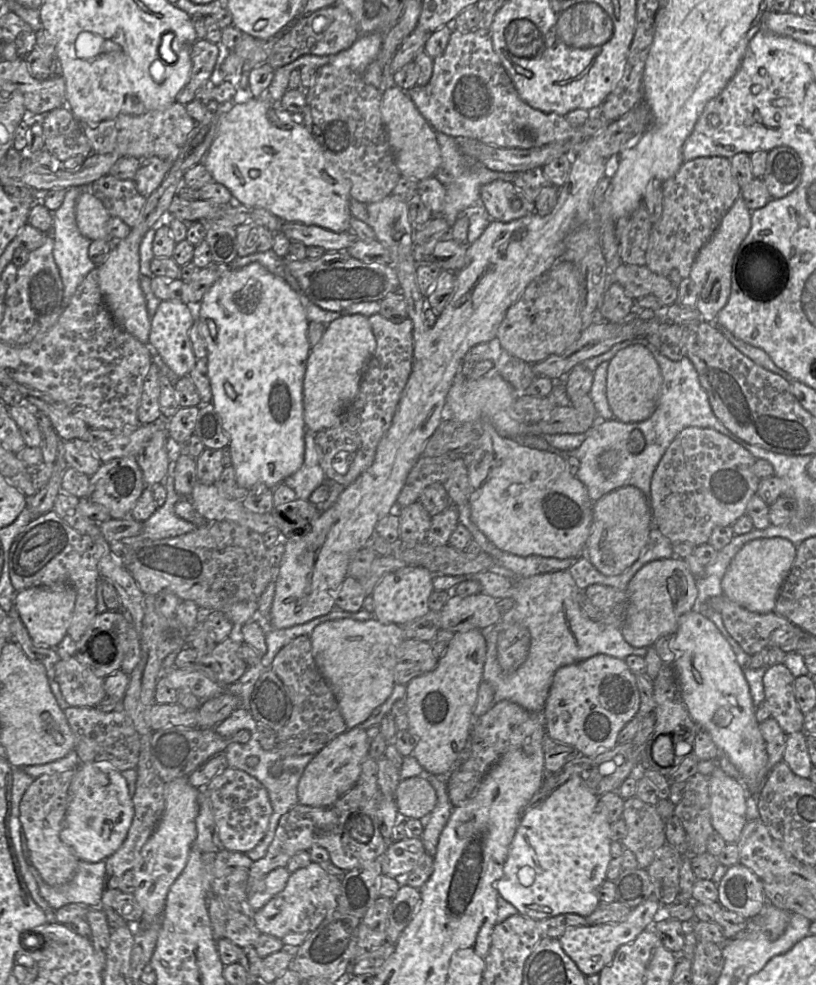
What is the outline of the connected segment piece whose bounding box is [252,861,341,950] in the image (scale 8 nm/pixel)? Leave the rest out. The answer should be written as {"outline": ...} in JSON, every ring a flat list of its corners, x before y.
{"outline":[[311,862,291,873,286,887,262,909,253,912,252,918,262,934,279,938,286,949,300,947,326,916,337,909,341,879,328,873,321,864]]}

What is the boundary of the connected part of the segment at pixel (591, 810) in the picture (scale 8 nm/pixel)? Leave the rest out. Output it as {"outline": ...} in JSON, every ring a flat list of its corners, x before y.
{"outline":[[578,775,571,776,543,802,525,811,511,842,502,877,494,882,499,895,523,916,540,921,560,914,588,917,600,903,599,888,610,862,610,826,594,795]]}

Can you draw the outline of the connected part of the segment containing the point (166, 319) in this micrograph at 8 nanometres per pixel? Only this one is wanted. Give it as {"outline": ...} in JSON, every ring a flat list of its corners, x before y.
{"outline":[[181,300,161,301,155,314,151,317,151,328,147,345,162,359,176,377,188,376,197,360,189,339,189,330,194,320,194,307,183,303]]}

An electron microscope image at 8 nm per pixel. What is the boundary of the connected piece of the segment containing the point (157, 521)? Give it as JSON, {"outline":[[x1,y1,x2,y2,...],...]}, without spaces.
{"outline":[[172,472,168,473,162,484,166,489,166,500,164,504,157,507,155,512,143,522,142,530,137,536,123,538,125,545,143,539,163,539,176,537,189,533,197,527,191,522,181,519,175,514,175,504,180,499,175,491,174,477]]}

